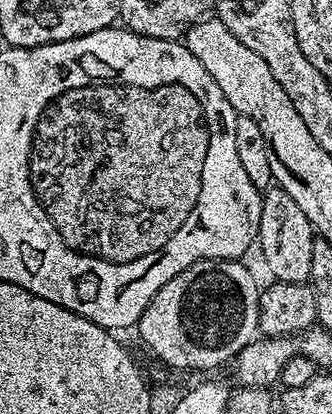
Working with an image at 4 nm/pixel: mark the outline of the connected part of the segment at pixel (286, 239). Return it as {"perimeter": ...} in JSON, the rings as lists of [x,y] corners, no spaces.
{"perimeter":[[[277,185],[265,188],[258,226],[257,246],[262,246],[262,259],[279,283],[305,283],[312,273],[312,245],[316,238],[314,226],[304,217],[300,205]]]}

